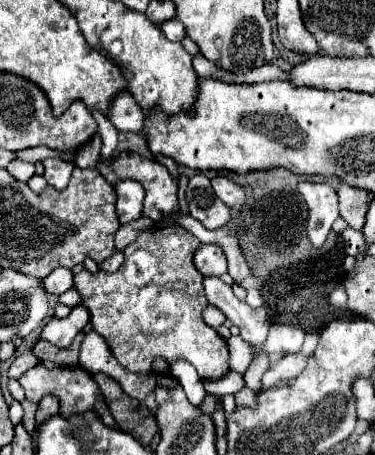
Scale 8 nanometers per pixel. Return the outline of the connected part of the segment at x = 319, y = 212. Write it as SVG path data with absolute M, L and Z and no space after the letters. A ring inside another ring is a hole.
M302 182L298 186L298 192L304 196L308 204L308 238L314 246L322 246L328 232L332 230L334 220L340 216L338 214L338 196L336 190L328 184L312 184L312 182Z

